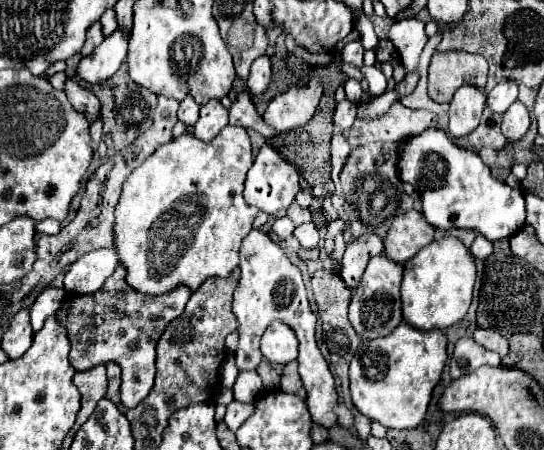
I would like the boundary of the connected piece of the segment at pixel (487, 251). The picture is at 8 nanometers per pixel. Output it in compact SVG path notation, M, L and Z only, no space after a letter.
M476 236L476 240L470 246L470 252L472 252L474 258L482 258L484 260L484 258L488 258L492 254L492 242L486 240L484 236Z

